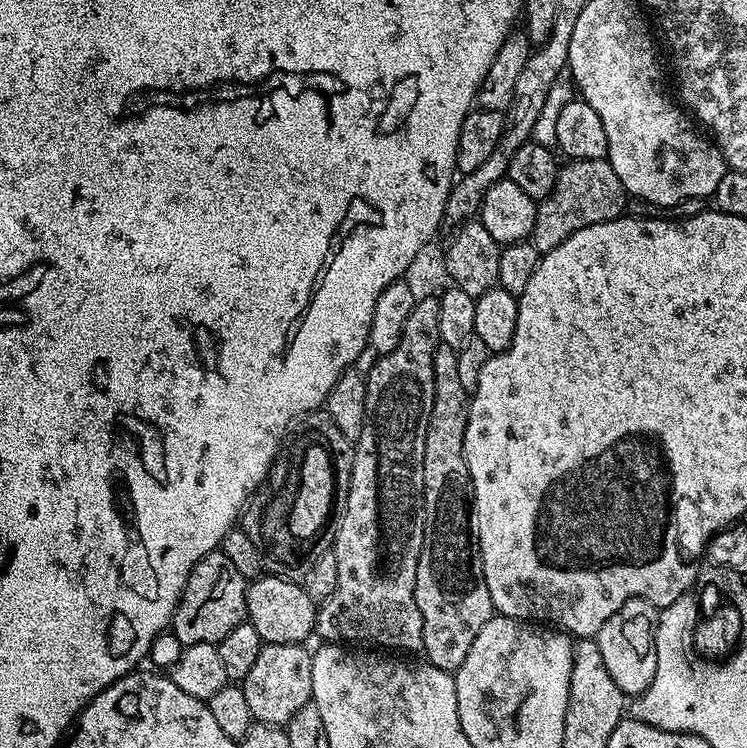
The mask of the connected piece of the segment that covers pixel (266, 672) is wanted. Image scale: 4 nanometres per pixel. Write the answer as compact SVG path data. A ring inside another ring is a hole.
M265 644L242 682L250 714L257 724L286 726L302 706L312 703L312 652L304 644Z

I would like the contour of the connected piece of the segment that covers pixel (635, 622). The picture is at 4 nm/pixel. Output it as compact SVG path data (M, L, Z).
M635 596L633 600L627 600L617 612L610 614L610 618L602 622L602 630L598 630L594 637L606 671L610 673L610 678L614 678L614 686L618 686L625 697L640 696L648 689L650 682L654 682L654 670L658 670L656 627L659 617L659 608Z

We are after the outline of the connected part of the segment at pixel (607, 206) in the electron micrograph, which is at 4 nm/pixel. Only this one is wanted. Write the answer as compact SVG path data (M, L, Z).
M608 159L568 160L565 165L556 173L554 190L550 190L547 198L536 205L530 239L542 254L554 250L554 246L562 246L570 234L586 226L621 219L626 212L624 207L630 203L628 191L622 186L622 178L614 174L614 166Z

